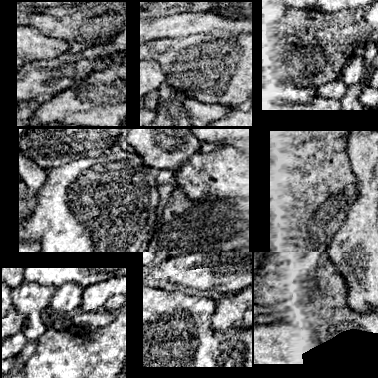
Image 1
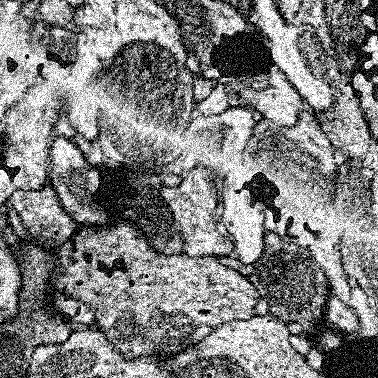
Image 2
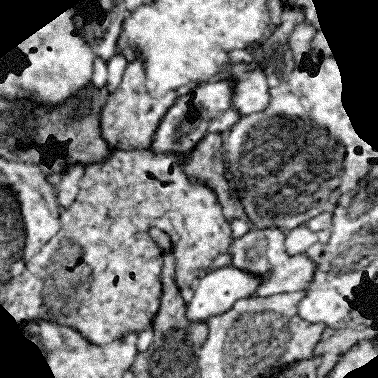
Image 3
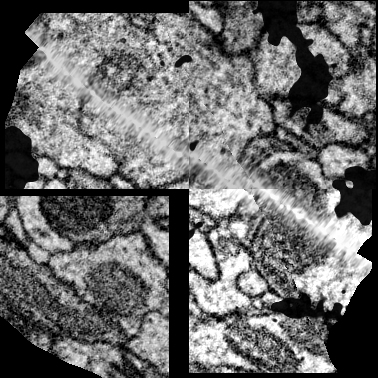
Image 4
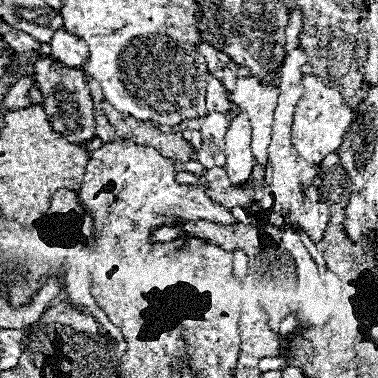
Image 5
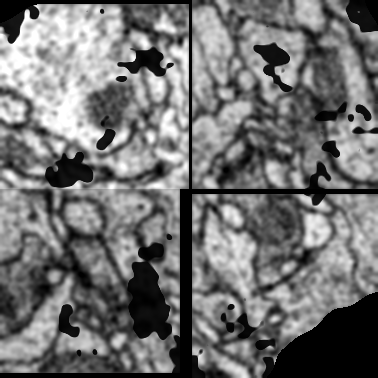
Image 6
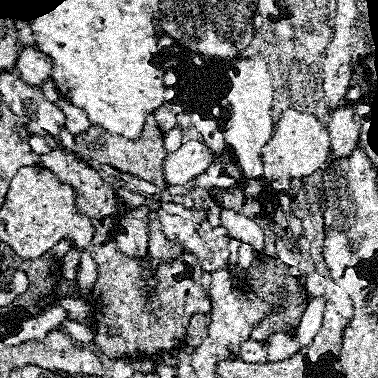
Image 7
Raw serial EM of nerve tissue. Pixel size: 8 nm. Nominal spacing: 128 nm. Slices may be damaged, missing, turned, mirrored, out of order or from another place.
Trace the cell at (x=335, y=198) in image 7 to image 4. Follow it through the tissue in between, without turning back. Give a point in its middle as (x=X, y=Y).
(x=101, y=366)

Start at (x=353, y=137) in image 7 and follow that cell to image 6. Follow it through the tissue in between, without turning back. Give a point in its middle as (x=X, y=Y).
(x=308, y=12)

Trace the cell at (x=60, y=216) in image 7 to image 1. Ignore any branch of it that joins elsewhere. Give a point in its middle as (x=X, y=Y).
(x=229, y=311)

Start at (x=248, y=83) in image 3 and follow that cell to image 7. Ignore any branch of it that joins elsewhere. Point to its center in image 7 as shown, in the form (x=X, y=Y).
(x=33, y=67)

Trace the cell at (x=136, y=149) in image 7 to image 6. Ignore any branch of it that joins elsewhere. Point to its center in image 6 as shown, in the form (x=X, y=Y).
(x=133, y=161)

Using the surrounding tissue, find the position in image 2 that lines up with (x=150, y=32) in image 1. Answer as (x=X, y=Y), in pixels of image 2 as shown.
(x=327, y=118)

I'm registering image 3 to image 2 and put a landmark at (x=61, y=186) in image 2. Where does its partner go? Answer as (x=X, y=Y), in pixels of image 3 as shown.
(x=166, y=119)

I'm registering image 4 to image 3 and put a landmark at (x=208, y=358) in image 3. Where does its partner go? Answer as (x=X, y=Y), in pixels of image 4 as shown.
(x=86, y=247)

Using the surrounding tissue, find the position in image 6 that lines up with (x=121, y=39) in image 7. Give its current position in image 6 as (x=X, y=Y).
(x=73, y=41)

